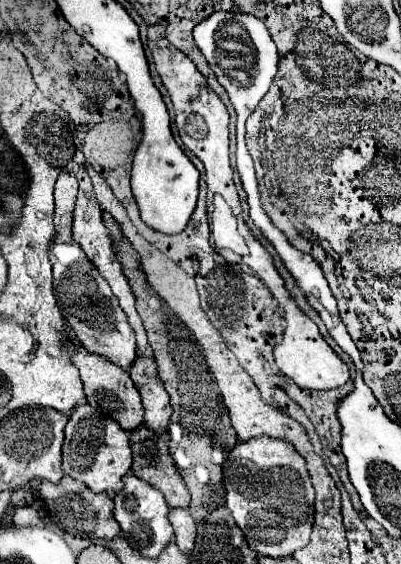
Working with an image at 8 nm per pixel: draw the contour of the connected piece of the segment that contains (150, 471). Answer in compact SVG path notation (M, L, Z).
M141 424L141 428L135 428L131 434L129 434L129 440L131 440L131 450L133 450L133 466L131 466L131 472L149 482L151 486L155 486L157 490L163 492L169 508L187 508L189 506L189 490L179 474L179 470L175 468L175 462L173 458L169 456L169 450L167 450L167 440L163 436L159 436L157 432L149 430L145 424Z

